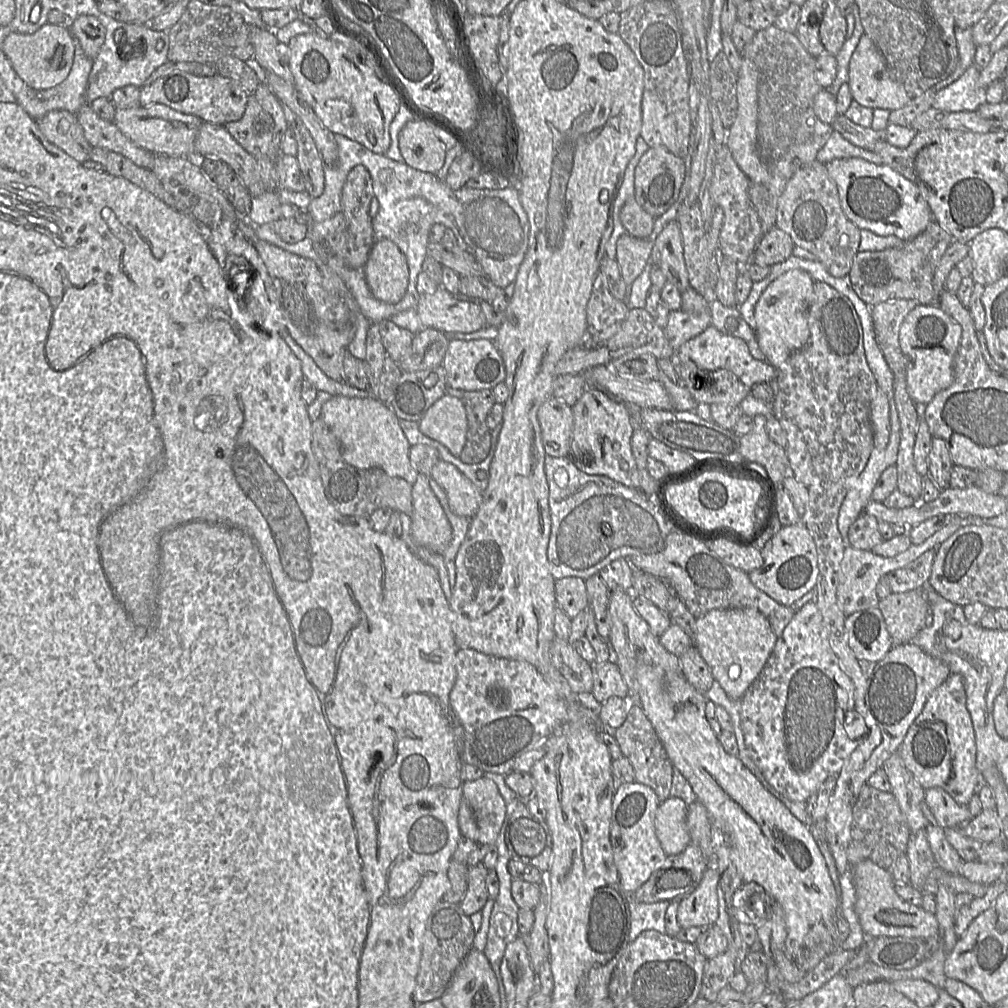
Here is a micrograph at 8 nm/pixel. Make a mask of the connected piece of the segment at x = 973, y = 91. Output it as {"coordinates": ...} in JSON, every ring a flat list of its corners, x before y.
{"coordinates":[[971,65,956,81,936,93,933,107,951,112,976,111,981,104,987,103,980,73,978,66]]}

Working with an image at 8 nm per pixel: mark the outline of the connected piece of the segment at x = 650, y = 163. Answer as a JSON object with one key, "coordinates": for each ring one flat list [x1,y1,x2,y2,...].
{"coordinates":[[649,147,634,170,635,198,650,215,659,217,678,200,685,176,683,158,662,147]]}

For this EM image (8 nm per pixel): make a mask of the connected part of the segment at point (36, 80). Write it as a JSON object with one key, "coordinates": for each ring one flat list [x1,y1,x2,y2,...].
{"coordinates":[[46,23,33,34,10,33,3,40,2,49,24,83,32,89,43,90,67,78,74,60,75,38,66,25]]}

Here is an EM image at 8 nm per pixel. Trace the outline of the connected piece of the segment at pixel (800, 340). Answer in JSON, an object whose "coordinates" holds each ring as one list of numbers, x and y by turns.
{"coordinates":[[789,270,766,287,755,305,755,339,766,362,776,369,783,368,790,356,809,338,808,311,813,299,813,283,806,271]]}

